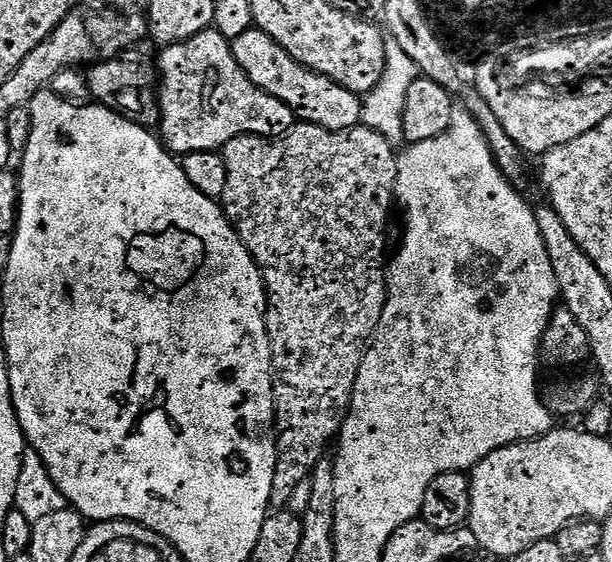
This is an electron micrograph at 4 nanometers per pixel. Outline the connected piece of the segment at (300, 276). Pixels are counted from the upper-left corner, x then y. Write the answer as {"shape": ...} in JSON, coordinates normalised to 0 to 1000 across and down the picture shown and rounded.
{"shape":[[[482,217],[472,233],[451,247],[435,247],[428,240],[394,240],[373,251],[361,263],[361,276],[373,294],[373,329],[366,329],[366,343],[359,367],[369,377],[382,411],[392,429],[408,445],[428,486],[428,500],[435,507],[435,591],[441,601],[441,626],[448,644],[448,721],[451,726],[451,779],[454,783],[454,819],[451,842],[444,849],[444,877],[441,900],[448,906],[467,906],[475,900],[474,886],[487,874],[487,865],[498,861],[507,851],[508,836],[534,808],[533,794],[557,769],[559,751],[572,733],[575,699],[582,685],[582,664],[598,633],[598,619],[605,616],[618,573],[627,557],[631,541],[631,493],[634,488],[634,452],[631,454],[631,409],[637,404],[637,374],[647,368],[650,338],[650,279],[652,270],[623,240],[596,222],[575,230],[544,233],[523,222]]]}

